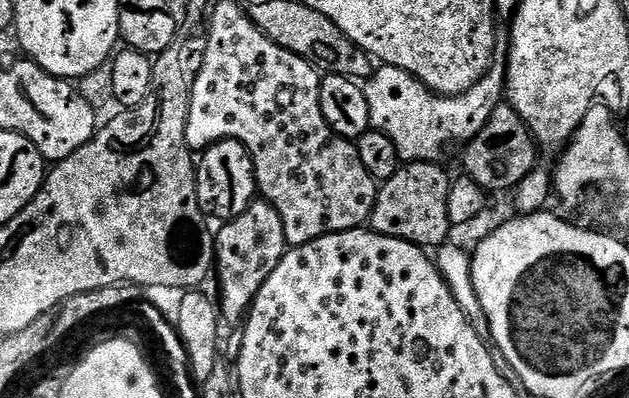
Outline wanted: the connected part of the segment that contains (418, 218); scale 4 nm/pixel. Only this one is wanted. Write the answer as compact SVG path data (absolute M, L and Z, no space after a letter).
M435 162L422 164L404 163L391 178L381 184L379 197L375 199L375 209L371 212L369 228L372 232L379 232L382 236L392 236L408 240L411 244L417 244L424 250L435 250L448 243L447 236L453 231L453 225L449 218L449 190L452 177L446 176Z

